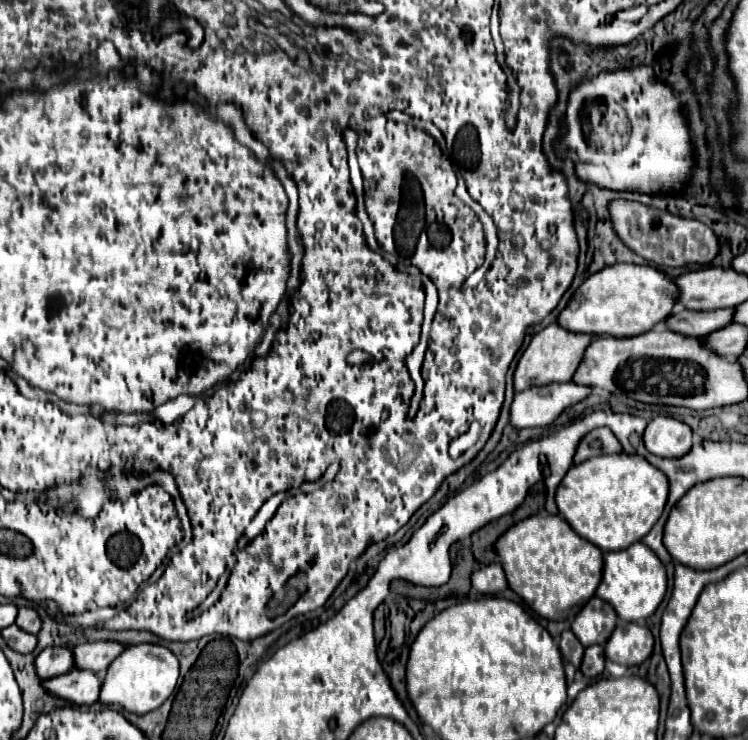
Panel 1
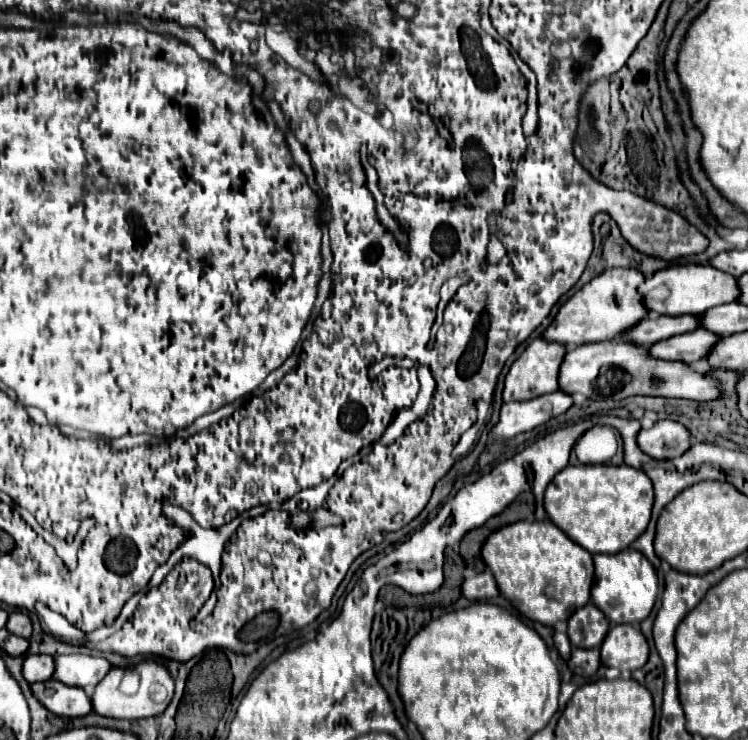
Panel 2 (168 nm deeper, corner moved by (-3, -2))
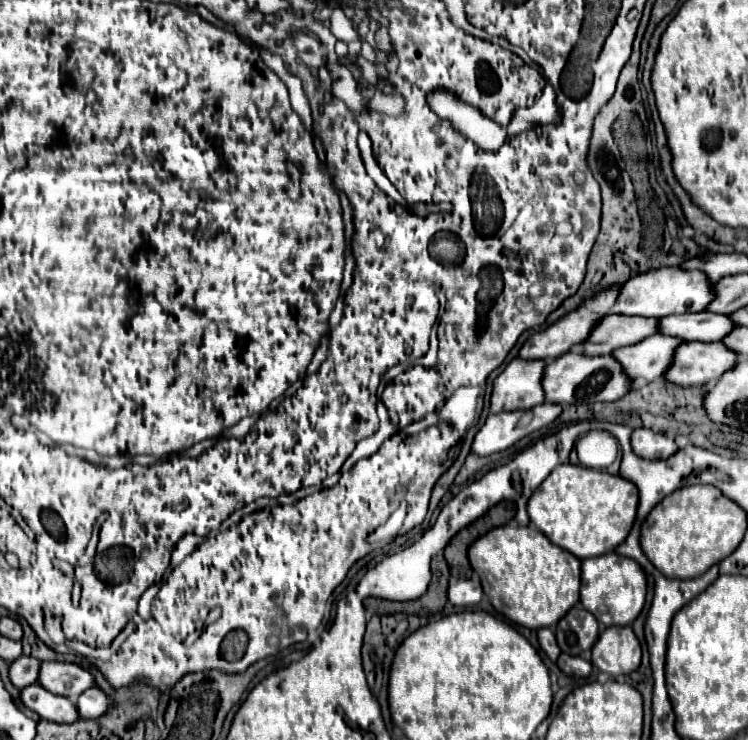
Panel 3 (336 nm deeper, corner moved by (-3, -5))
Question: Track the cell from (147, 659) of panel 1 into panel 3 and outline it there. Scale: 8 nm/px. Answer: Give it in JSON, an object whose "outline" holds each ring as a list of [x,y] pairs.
{"outline":[[[91,687],[77,699],[79,715],[85,719],[99,719],[99,715],[105,715],[111,709],[111,699],[99,689]]]}

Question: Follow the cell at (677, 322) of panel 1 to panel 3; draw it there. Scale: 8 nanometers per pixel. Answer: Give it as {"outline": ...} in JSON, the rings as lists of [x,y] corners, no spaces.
{"outline":[[[607,315],[581,345],[581,353],[611,355],[619,347],[635,345],[651,335],[657,335],[657,327],[659,323],[656,318]]]}

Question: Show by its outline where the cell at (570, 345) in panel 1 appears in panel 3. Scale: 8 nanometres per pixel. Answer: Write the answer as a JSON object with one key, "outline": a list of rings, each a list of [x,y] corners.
{"outline":[[[515,357],[493,383],[491,411],[529,409],[543,403],[543,371],[545,361],[525,361]]]}

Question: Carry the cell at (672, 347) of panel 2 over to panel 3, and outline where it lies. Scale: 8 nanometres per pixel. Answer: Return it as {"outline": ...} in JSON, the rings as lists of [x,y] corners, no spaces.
{"outline":[[[651,335],[637,345],[617,349],[613,357],[623,365],[623,371],[627,369],[631,379],[653,381],[665,375],[667,367],[671,367],[675,347],[679,347],[679,343],[675,345],[675,337]]]}

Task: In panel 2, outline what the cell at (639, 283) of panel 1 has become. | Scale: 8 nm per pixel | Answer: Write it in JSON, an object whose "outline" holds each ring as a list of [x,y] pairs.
{"outline":[[[609,268],[607,272],[595,276],[589,284],[585,284],[559,308],[555,320],[541,334],[541,338],[563,346],[579,346],[621,336],[623,330],[631,328],[631,324],[637,324],[639,320],[643,320],[643,316],[647,316],[637,290],[643,280],[645,276],[635,268]]]}

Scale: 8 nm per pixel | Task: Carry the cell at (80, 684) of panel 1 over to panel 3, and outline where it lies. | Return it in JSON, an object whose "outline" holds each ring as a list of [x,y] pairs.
{"outline":[[[39,683],[25,687],[21,691],[21,701],[27,709],[55,723],[75,723],[75,719],[79,719],[79,711],[75,711],[73,701],[67,701],[65,697],[49,693]]]}

